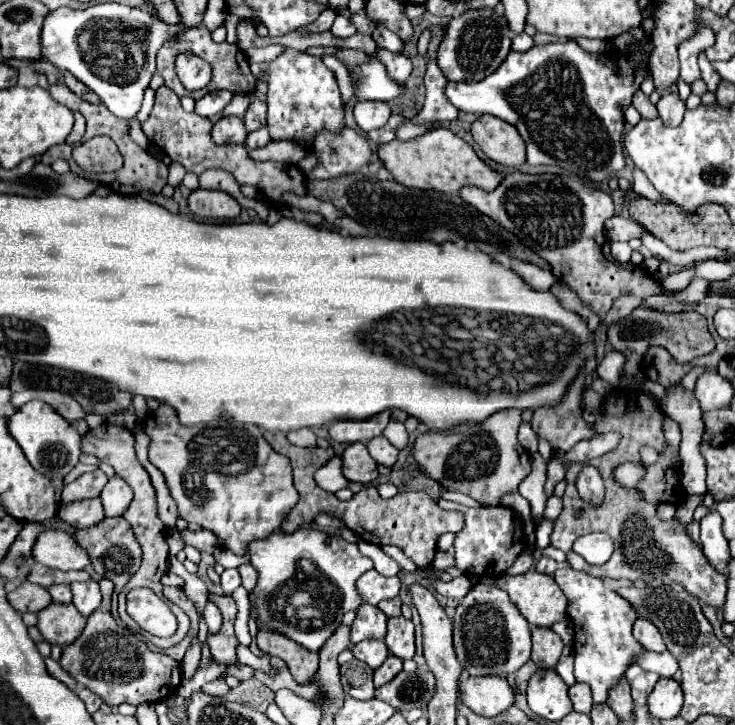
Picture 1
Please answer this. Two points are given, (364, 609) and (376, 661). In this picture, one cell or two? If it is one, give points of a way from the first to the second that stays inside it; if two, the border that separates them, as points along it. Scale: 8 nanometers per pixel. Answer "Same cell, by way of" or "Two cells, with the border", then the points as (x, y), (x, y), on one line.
Two cells, with the border (352, 645), (360, 643), (360, 641), (365, 640), (384, 640)

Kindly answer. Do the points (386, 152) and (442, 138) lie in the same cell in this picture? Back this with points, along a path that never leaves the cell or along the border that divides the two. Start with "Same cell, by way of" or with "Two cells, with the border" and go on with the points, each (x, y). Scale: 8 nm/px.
Same cell, by way of (414, 145)

